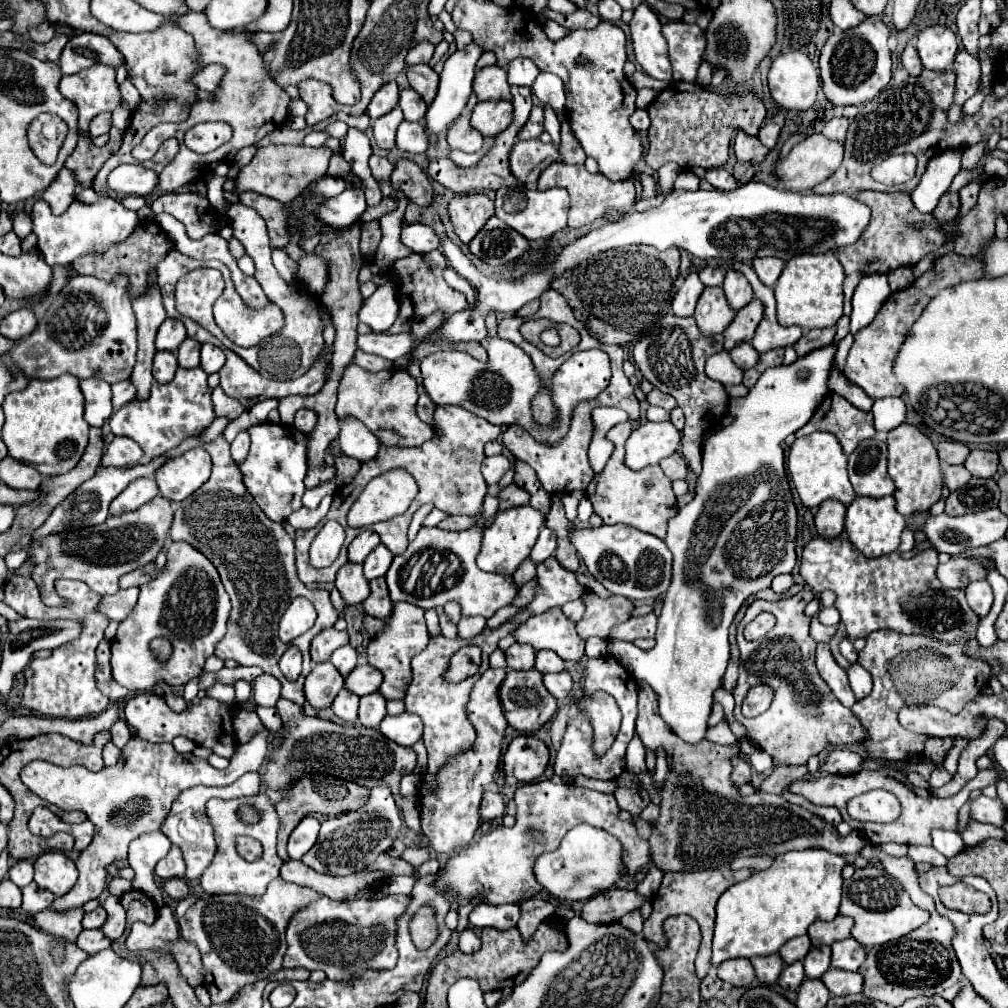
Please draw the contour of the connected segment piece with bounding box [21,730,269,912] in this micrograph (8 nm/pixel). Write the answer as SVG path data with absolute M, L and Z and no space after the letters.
M269 730L257 732L247 744L239 744L231 757L227 770L215 770L207 760L179 756L171 744L149 744L137 738L131 738L123 748L123 754L115 766L103 768L101 772L91 772L84 766L75 765L61 768L43 760L33 760L21 770L23 784L35 792L41 800L59 806L61 810L81 810L87 818L101 830L99 836L87 846L85 852L77 858L79 880L69 894L55 898L51 910L69 912L83 906L89 900L95 900L105 890L105 866L119 858L127 858L127 846L143 832L159 830L167 812L171 810L173 800L179 792L193 786L227 786L241 778L245 772L257 772L267 758L269 750Z

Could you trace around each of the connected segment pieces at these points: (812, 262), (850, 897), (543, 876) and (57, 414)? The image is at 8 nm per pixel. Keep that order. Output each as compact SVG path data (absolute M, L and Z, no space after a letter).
M835 252L829 254L797 254L791 258L775 284L775 298L777 298L777 320L781 326L801 326L801 328L827 328L835 326L843 314L843 266L837 260Z
M873 864L855 870L855 874L843 882L843 900L839 914L851 916L855 920L851 936L863 946L879 946L893 942L917 930L929 920L929 912L921 910L911 902L901 882L891 874L887 874L881 866L873 866Z
M579 824L565 834L557 850L545 852L537 858L535 878L555 898L575 902L589 900L595 894L609 890L621 878L621 868L625 868L625 864L621 860L619 842L605 830L597 830L589 824Z
M63 374L53 380L31 380L27 384L27 388L5 396L3 412L5 412L5 424L3 424L1 438L9 448L9 456L35 468L43 476L65 474L65 472L73 470L75 464L79 462L79 458L83 456L83 450L87 446L89 426L83 420L83 392L79 388L79 380L73 378L71 374Z

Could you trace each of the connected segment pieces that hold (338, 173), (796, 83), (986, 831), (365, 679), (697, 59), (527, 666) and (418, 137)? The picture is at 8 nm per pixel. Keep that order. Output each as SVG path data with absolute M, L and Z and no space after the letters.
M333 154L333 158L329 160L329 170L327 170L327 174L333 176L333 178L343 178L343 176L347 176L349 172L351 172L349 162L347 162L341 154Z
M799 50L779 54L769 70L769 90L781 108L809 110L817 98L819 72Z
M969 820L967 828L961 832L961 838L963 838L965 846L977 846L987 838L1005 838L1005 832L1003 832L1003 828L993 828L991 824L981 824L981 822Z
M361 664L357 666L347 678L345 678L345 686L347 690L351 690L353 694L357 696L365 696L365 694L371 694L371 692L377 692L377 688L381 686L383 682L383 674L369 666L369 664Z
M683 20L663 24L663 38L669 44L669 60L673 64L673 80L695 82L697 68L703 62L705 34L697 24Z
M515 642L505 650L507 654L507 666L511 670L531 670L535 664L535 650L529 644Z
M403 120L397 130L397 148L411 154L425 154L429 148L429 136L421 122Z

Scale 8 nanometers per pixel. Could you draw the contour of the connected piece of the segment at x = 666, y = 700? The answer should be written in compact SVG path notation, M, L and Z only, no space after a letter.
M829 344L829 346L823 346L821 350L813 350L801 358L797 358L793 364L785 366L773 366L769 370L765 370L759 380L755 382L753 388L749 388L747 396L741 396L741 398L731 398L729 400L729 414L733 418L733 422L719 430L717 434L709 436L707 442L703 444L703 472L701 476L697 478L697 486L695 486L695 496L693 500L679 508L677 516L669 520L669 528L667 528L667 538L665 538L665 544L667 548L671 550L673 554L673 576L671 576L671 586L663 598L663 608L661 608L661 614L659 614L659 624L657 624L657 644L653 650L649 652L643 652L639 650L632 642L623 640L609 640L607 644L607 652L613 654L637 680L645 680L657 694L659 694L659 714L661 718L667 722L667 726L685 742L689 744L697 744L703 740L705 736L705 730L707 730L707 718L709 718L709 712L711 712L711 704L713 704L713 692L721 686L721 678L725 674L725 668L727 668L727 662L729 662L729 640L727 640L727 632L729 632L729 626L737 614L737 610L743 606L743 602L757 594L759 590L765 590L765 588L771 588L771 580L779 574L785 574L785 572L793 572L795 566L797 566L797 554L795 554L795 544L797 544L797 508L795 508L795 502L793 502L793 494L791 494L791 488L789 488L789 480L787 480L787 474L785 474L785 456L783 456L783 448L781 448L781 442L789 436L789 434L795 434L801 426L805 426L815 408L823 402L825 394L829 392L827 388L827 380L829 380L829 374L833 370L833 362L835 362L835 354L837 354L837 344Z

